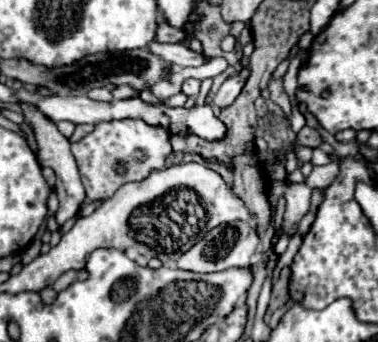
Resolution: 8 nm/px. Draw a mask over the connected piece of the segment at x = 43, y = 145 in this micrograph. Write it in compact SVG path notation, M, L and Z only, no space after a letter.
M20 103L22 113L25 117L25 122L33 128L35 134L35 142L37 142L37 162L45 168L49 166L55 176L57 176L57 184L55 184L55 194L59 198L59 210L55 212L55 220L57 224L63 224L65 220L75 218L81 202L85 200L85 190L83 184L79 180L79 172L77 172L77 162L73 160L73 154L69 152L69 140L57 130L55 122L51 122L47 116L43 116L33 104Z

